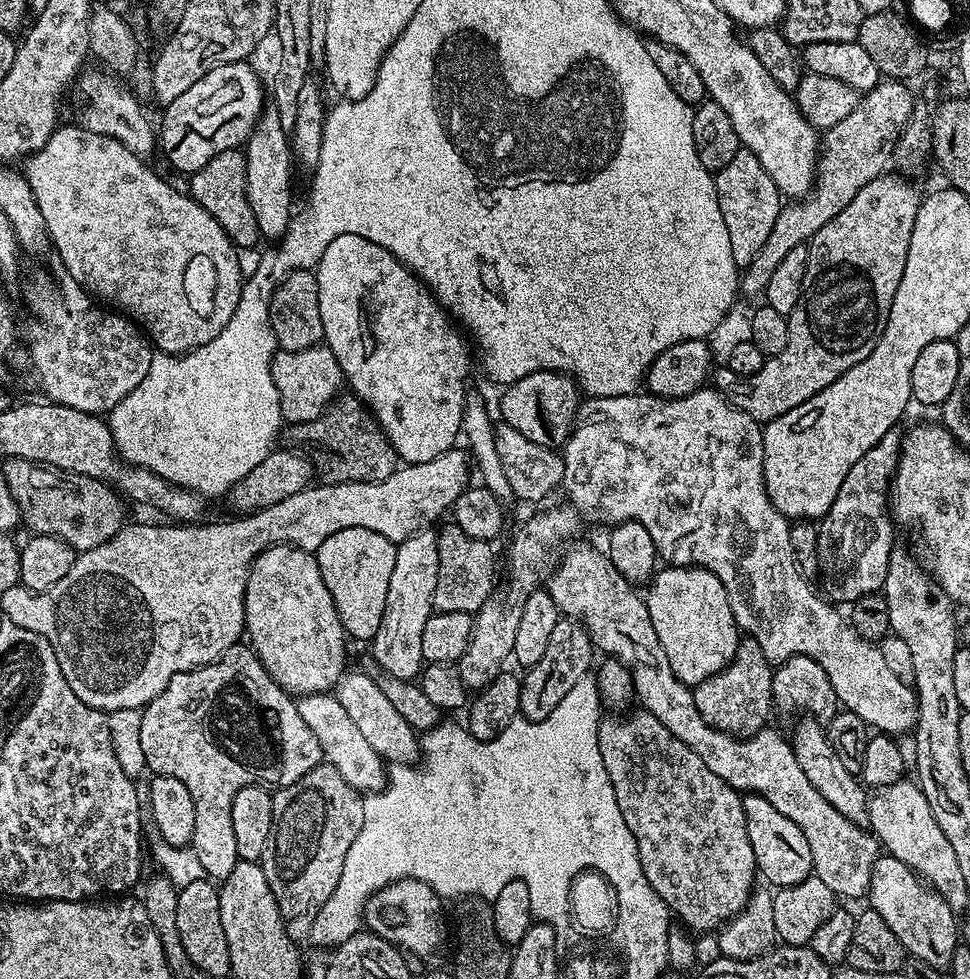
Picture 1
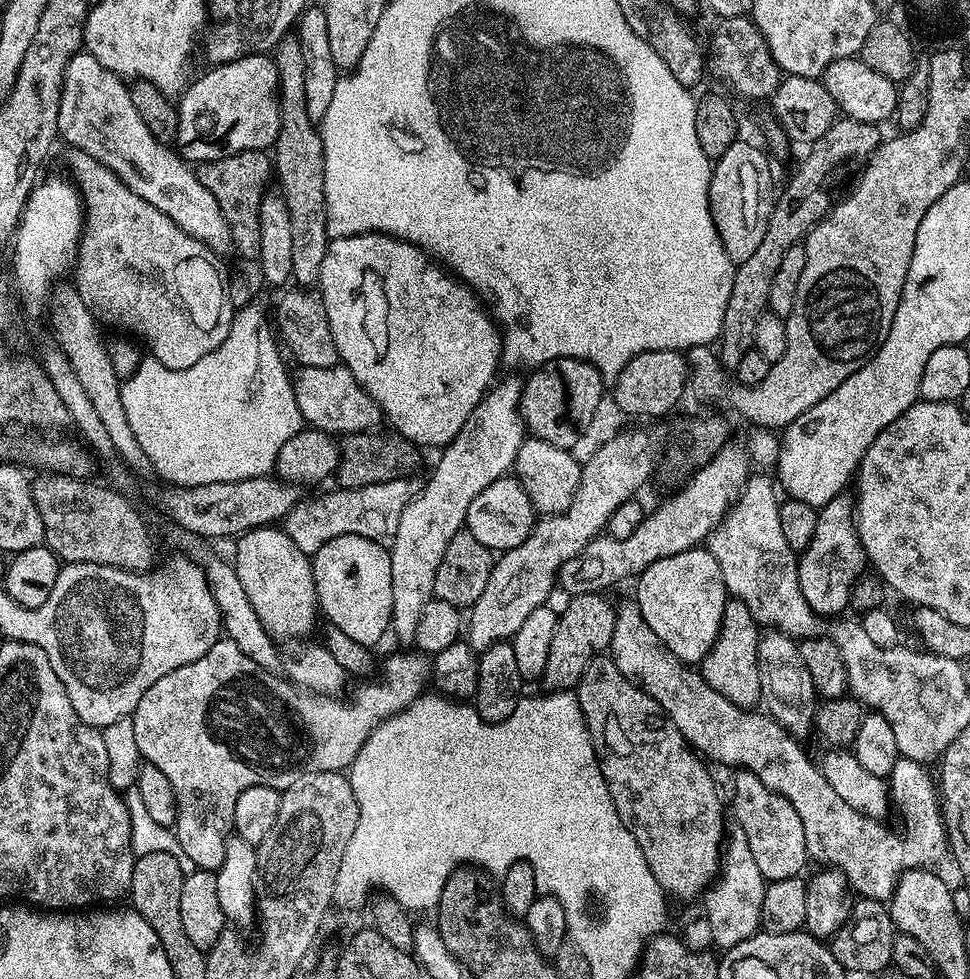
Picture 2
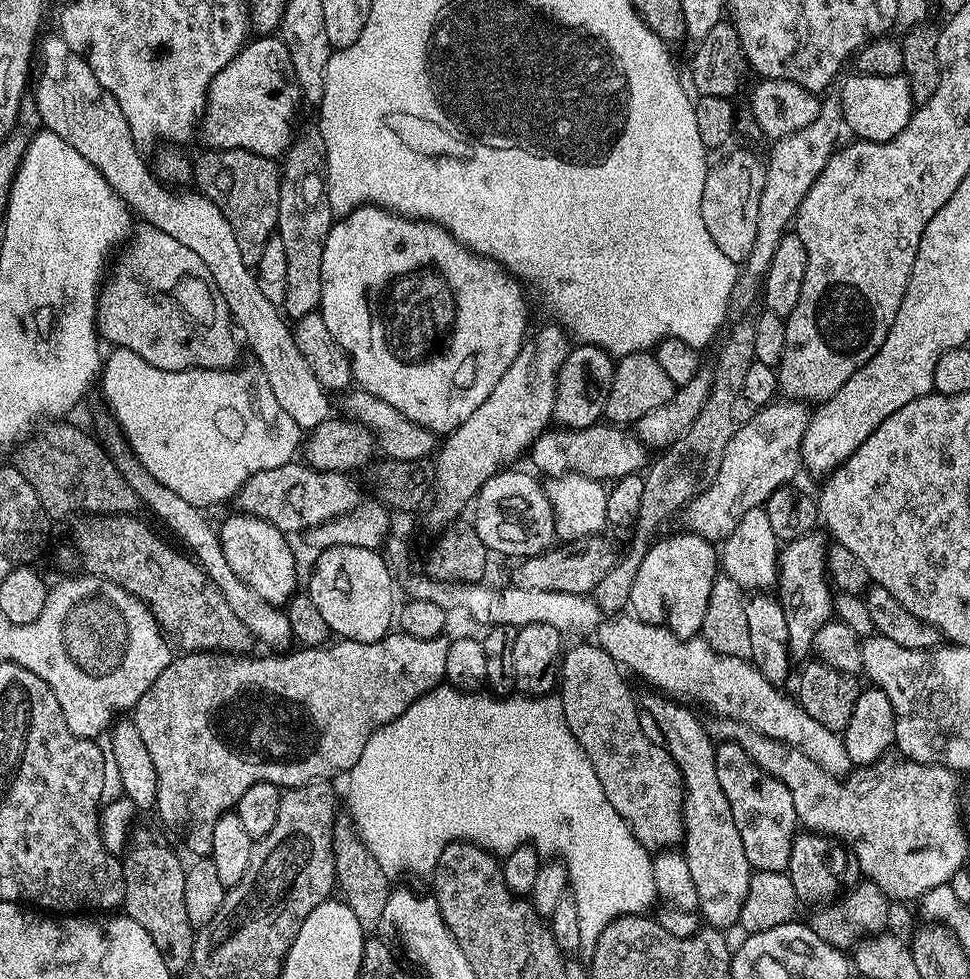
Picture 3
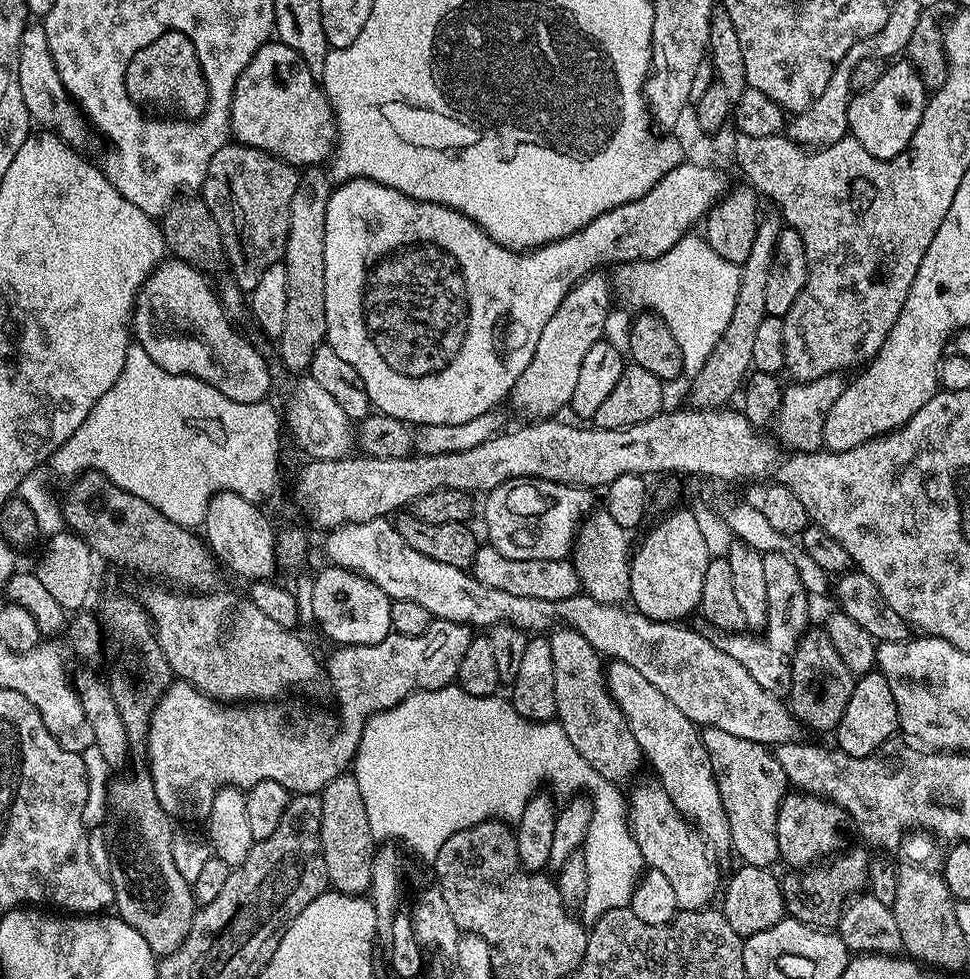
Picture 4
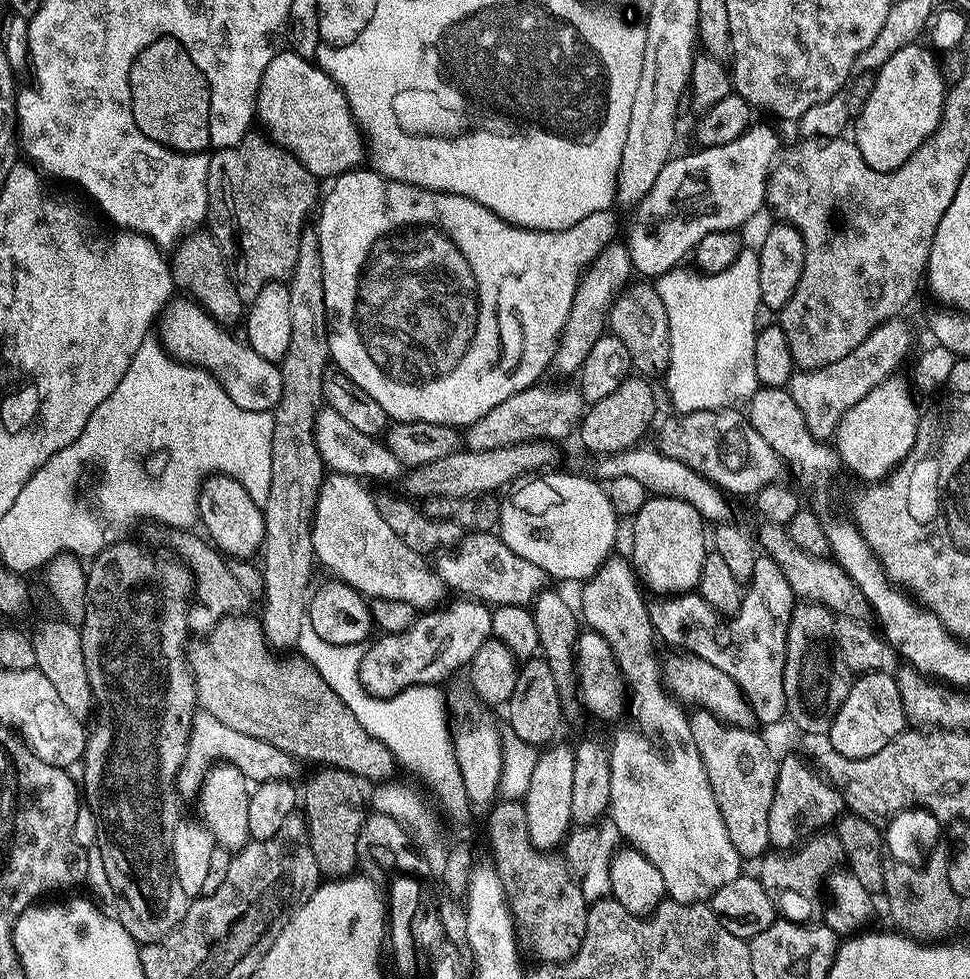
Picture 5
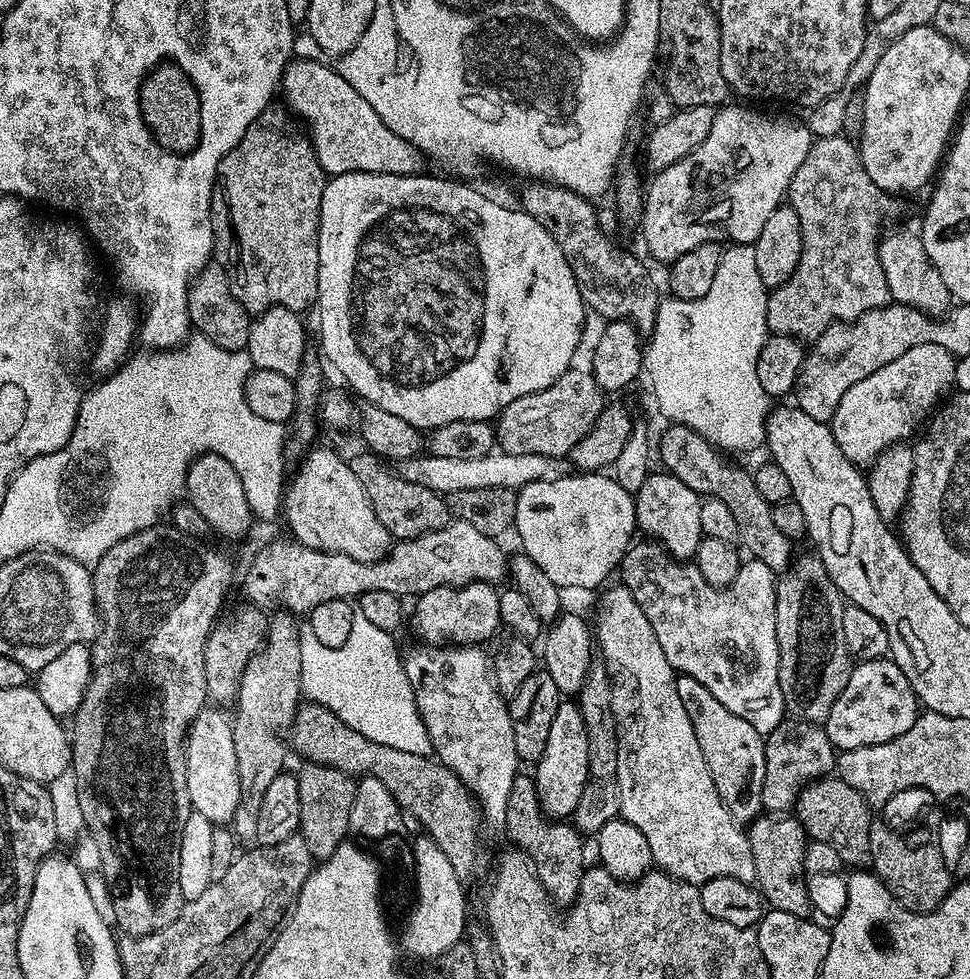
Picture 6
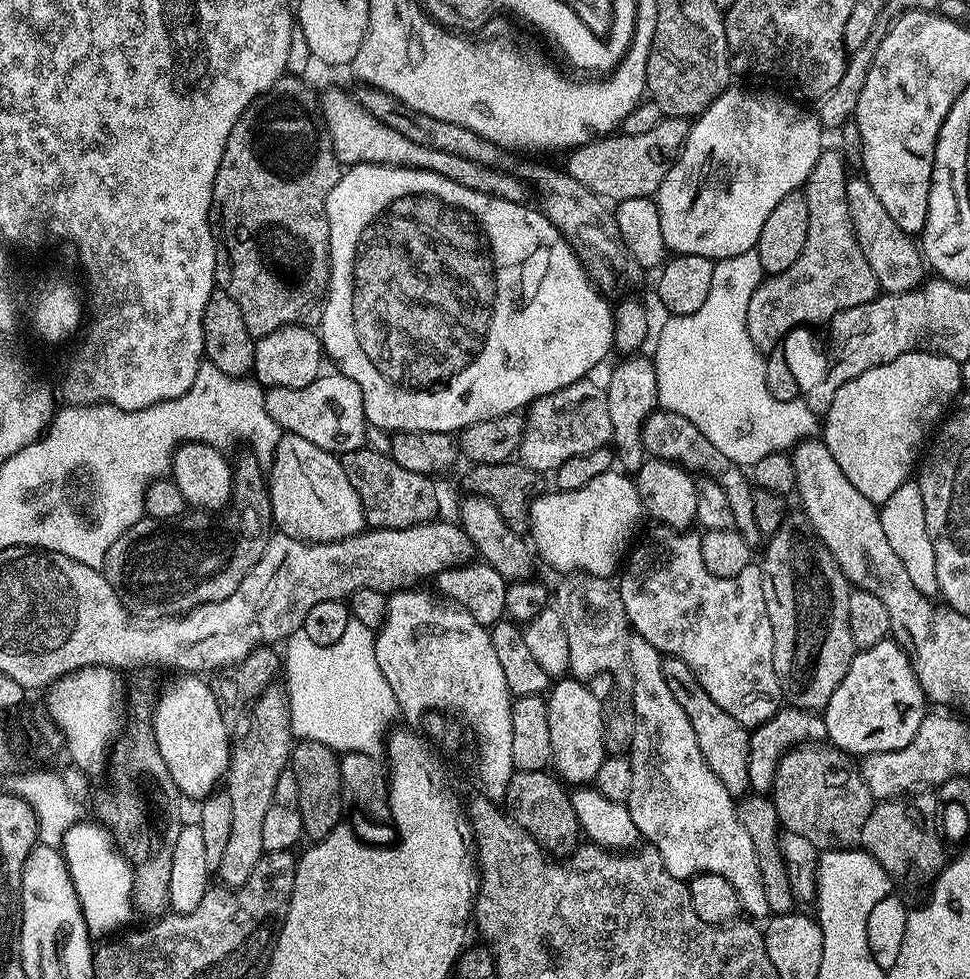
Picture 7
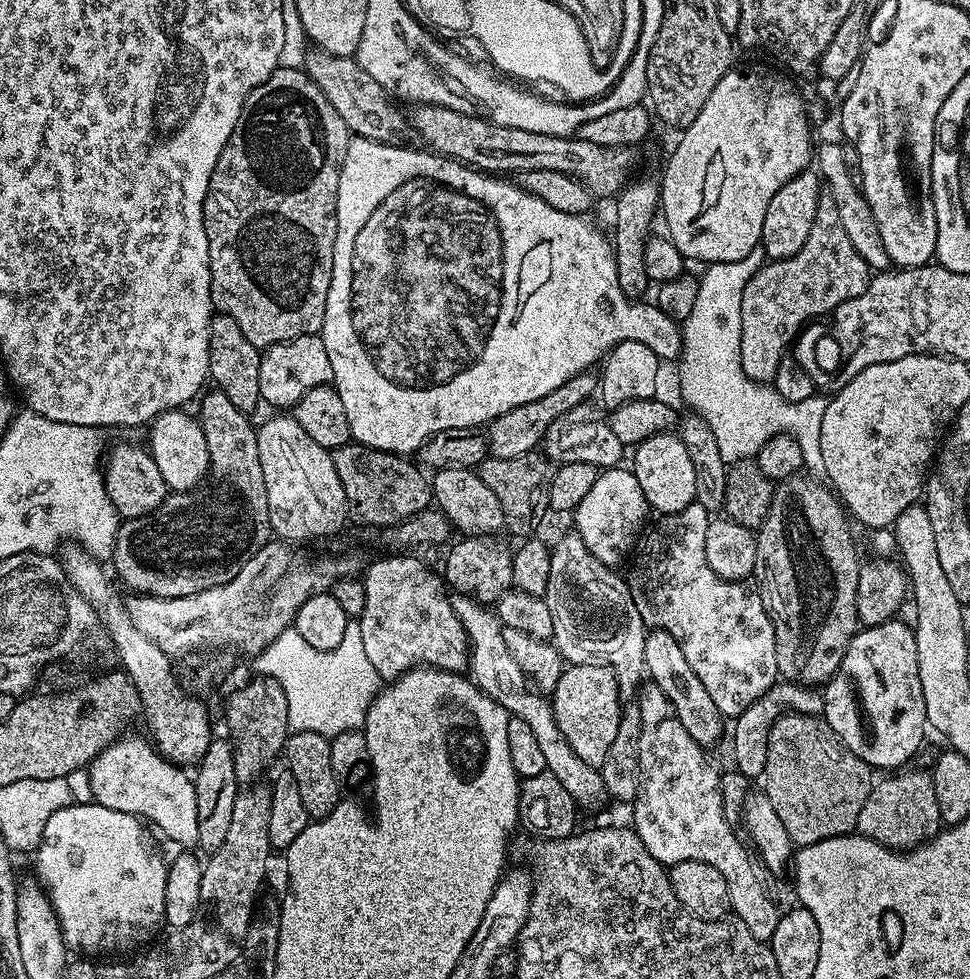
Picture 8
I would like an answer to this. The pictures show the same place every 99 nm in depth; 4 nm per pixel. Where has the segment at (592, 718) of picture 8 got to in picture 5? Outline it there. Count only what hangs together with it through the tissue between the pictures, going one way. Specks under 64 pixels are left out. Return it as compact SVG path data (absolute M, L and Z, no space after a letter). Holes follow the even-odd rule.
M549 743L537 755L534 770L530 774L526 786L526 794L522 797L522 803L526 810L526 830L530 834L530 842L535 848L545 850L559 849L573 827L570 801L574 786L574 754L576 749L571 743L569 745L556 743Z

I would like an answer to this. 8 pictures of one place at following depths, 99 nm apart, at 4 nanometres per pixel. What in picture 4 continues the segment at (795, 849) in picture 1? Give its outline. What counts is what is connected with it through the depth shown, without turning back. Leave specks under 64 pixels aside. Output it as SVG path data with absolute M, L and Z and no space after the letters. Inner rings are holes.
M704 728L702 735L726 810L726 822L730 822L731 851L737 852L744 864L772 868L780 860L778 810L790 788L775 751L767 744L750 742L750 738L738 738L717 728Z

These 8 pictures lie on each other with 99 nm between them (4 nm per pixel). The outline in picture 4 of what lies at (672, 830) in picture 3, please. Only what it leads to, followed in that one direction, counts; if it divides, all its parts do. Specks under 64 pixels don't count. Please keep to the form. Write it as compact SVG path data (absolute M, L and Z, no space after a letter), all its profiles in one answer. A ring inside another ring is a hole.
M557 627L547 639L554 657L555 719L562 730L566 730L566 738L570 738L574 750L578 750L602 778L613 782L630 779L640 764L642 768L640 747L634 742L634 734L630 734L626 718L608 693L608 683L604 680L606 668L600 653L573 628Z

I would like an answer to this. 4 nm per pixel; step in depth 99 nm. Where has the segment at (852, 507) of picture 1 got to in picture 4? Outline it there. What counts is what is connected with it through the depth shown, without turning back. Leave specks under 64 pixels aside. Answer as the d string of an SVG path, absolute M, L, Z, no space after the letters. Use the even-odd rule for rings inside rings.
M774 552L763 553L763 557L766 566L767 626L763 628L762 634L734 632L721 635L718 645L723 652L730 654L730 658L734 658L734 662L742 662L742 666L746 666L746 674L750 674L750 678L754 678L754 682L758 682L762 690L787 698L792 677L792 655L810 627L808 621L810 597L808 591L804 589L802 578L789 559Z

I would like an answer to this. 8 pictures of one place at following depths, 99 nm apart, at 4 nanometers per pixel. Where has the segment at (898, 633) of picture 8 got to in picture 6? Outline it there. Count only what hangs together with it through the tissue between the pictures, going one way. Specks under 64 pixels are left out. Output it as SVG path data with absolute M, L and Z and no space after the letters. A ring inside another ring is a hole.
M891 658L865 660L853 667L846 690L838 694L838 702L834 702L834 710L830 710L822 727L828 733L833 748L854 750L890 742L906 734L906 730L914 726L917 715L918 701L914 690L895 662Z

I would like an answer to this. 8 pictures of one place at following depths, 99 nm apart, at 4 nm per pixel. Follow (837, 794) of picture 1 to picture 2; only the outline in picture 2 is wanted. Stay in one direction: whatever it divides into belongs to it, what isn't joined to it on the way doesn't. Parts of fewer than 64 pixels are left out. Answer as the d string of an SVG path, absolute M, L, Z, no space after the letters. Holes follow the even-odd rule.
M775 630L765 631L761 635L758 646L758 682L760 699L767 715L777 720L789 736L803 738L808 731L813 731L818 693L815 682L810 678L810 670L800 653L799 643L793 637Z

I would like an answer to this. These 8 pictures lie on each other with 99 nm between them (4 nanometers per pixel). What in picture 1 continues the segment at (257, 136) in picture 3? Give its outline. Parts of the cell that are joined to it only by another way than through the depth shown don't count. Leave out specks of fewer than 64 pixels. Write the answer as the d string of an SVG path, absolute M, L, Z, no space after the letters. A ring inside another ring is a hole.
M239 60L226 66L214 66L210 74L198 78L190 90L163 109L164 121L158 124L158 148L178 171L197 172L214 154L248 143L266 107L265 85L264 88L260 85L260 76L250 65Z

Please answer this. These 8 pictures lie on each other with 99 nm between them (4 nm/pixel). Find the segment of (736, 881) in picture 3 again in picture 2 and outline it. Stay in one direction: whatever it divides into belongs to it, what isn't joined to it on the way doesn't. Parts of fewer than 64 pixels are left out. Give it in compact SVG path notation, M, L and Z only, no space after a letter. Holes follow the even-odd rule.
M731 825L721 853L720 873L702 896L702 912L710 924L710 930L713 931L711 940L717 949L733 948L738 942L756 935L760 928L762 901L767 885L764 875L755 863L754 854L750 851L746 834L741 827Z

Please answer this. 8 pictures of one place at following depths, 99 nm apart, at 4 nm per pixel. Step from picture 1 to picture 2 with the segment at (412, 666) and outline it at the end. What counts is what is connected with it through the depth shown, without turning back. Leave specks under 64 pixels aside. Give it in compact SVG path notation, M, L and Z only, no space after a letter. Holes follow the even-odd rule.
M502 380L484 393L483 400L466 418L462 430L458 430L456 437L444 445L428 485L413 495L406 510L402 510L402 518L398 518L398 534L390 549L390 632L404 643L401 645L411 645L416 639L422 606L433 599L434 578L438 574L442 554L446 554L450 538L454 538L454 534L465 527L470 502L474 502L474 498L478 498L486 486L513 471L518 450L524 445L526 429L520 416L521 381Z

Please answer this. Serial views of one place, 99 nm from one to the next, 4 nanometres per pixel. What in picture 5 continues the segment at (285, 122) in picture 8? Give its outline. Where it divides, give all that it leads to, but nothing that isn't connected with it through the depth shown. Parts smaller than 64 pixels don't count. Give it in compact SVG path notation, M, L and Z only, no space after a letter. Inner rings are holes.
M249 131L248 135L242 137L234 146L214 152L208 167L207 219L210 224L212 220L210 231L218 242L224 259L234 262L230 268L232 281L245 302L251 302L262 290L262 286L287 281L291 276L294 262L298 258L298 242L305 227L304 219L311 212L313 215L318 204L317 177L312 176L310 170L306 170L306 166L302 166L302 162L294 158L294 154L278 147L267 135L257 132Z

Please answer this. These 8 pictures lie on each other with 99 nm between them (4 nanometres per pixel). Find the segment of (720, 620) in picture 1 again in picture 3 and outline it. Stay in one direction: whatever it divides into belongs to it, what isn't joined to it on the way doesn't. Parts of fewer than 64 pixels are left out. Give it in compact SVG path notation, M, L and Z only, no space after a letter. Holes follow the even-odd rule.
M680 530L677 536L657 539L638 566L638 578L634 578L634 590L628 599L637 620L648 624L666 625L676 636L691 640L699 633L702 618L706 618L706 602L710 598L710 586L718 575L718 552L713 541Z

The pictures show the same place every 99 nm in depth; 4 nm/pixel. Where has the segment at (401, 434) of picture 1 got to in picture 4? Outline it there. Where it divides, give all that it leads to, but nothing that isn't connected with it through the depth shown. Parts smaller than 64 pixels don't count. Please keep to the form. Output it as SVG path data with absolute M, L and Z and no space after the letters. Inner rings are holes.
M682 162L676 168L670 169L657 184L647 192L642 198L626 202L622 206L618 206L609 212L603 212L598 218L594 218L586 226L582 226L574 234L562 237L561 240L555 240L549 244L545 244L543 248L533 248L531 250L513 250L502 246L498 242L494 242L494 238L490 238L483 232L478 225L473 222L469 216L463 216L458 210L447 208L441 204L434 202L422 202L410 198L406 194L402 194L398 190L394 190L390 186L382 186L377 180L346 180L337 183L332 190L332 197L328 199L326 206L326 250L324 251L324 261L326 262L326 330L328 335L326 337L327 347L334 350L334 354L338 354L338 358L343 358L344 361L350 362L350 366L354 366L354 370L358 370L358 378L362 378L362 386L368 395L368 403L377 413L393 416L399 420L405 420L406 423L413 426L423 426L426 424L433 424L434 426L442 426L443 424L457 424L458 422L470 422L470 418L478 418L478 414L486 414L501 407L500 403L507 401L512 395L512 388L518 382L518 378L522 376L522 370L526 370L526 366L530 366L530 358L534 358L534 346L538 346L538 337L542 335L542 329L546 327L546 322L550 322L551 316L554 315L554 310L558 310L558 306L562 306L562 298L572 289L572 285L577 284L583 276L588 275L589 272L599 269L600 264L617 265L619 262L635 262L638 260L653 260L662 254L666 254L672 247L678 243L683 236L689 235L693 231L692 228L701 223L707 217L711 208L716 206L717 200L725 195L726 187L724 188L724 176L720 172L715 172L714 167L699 162Z

